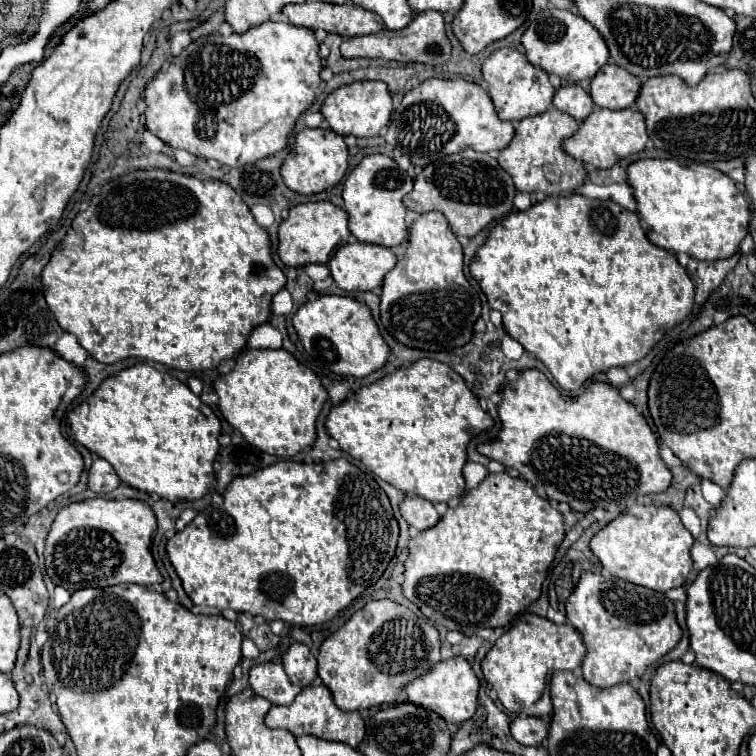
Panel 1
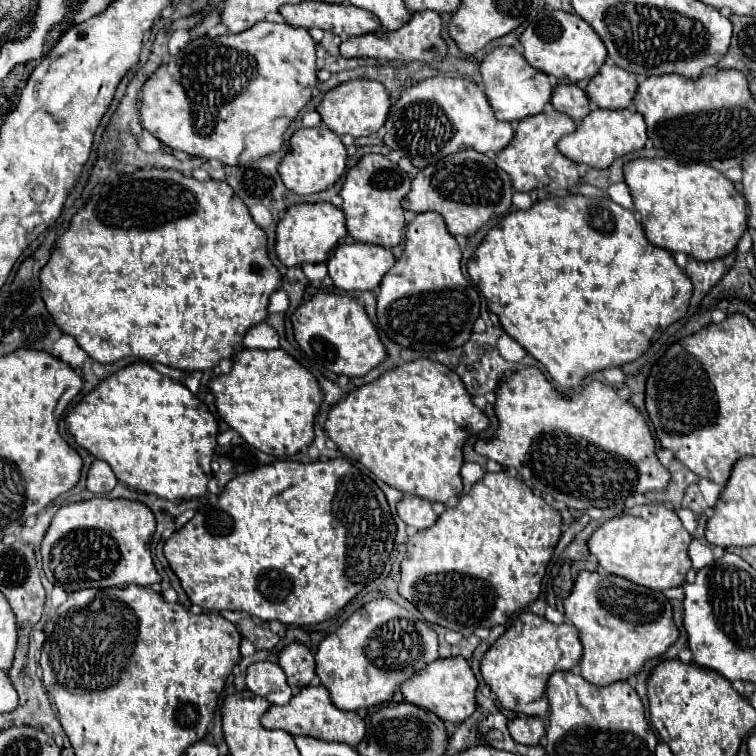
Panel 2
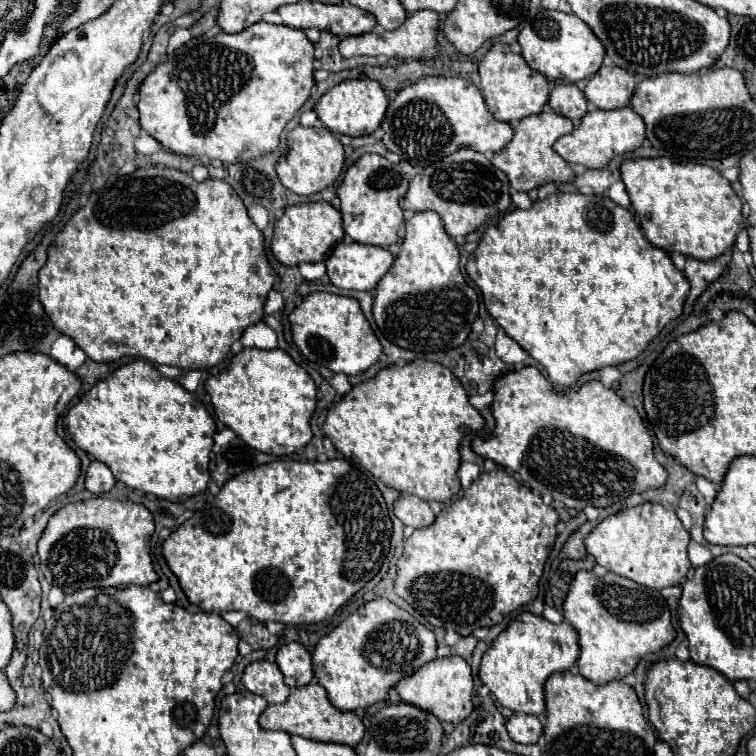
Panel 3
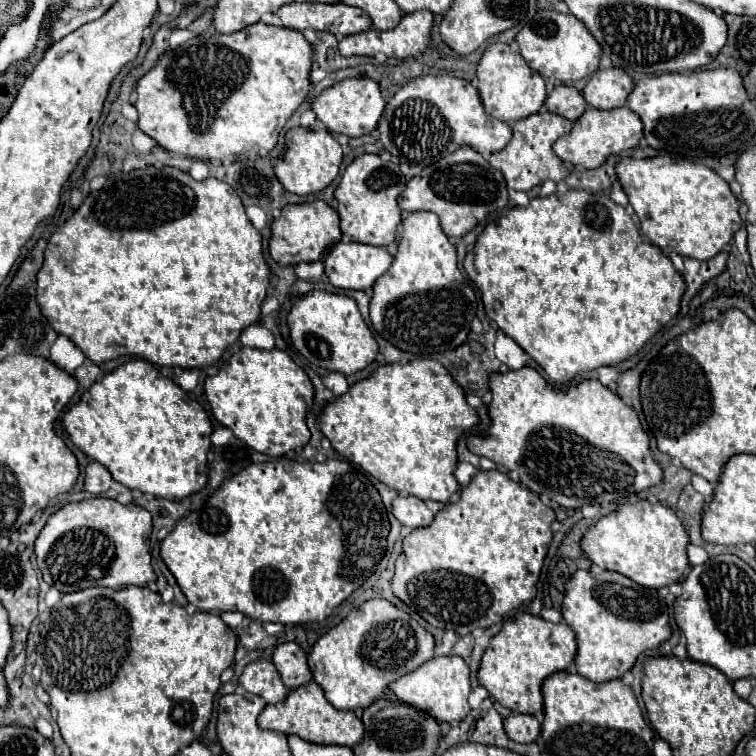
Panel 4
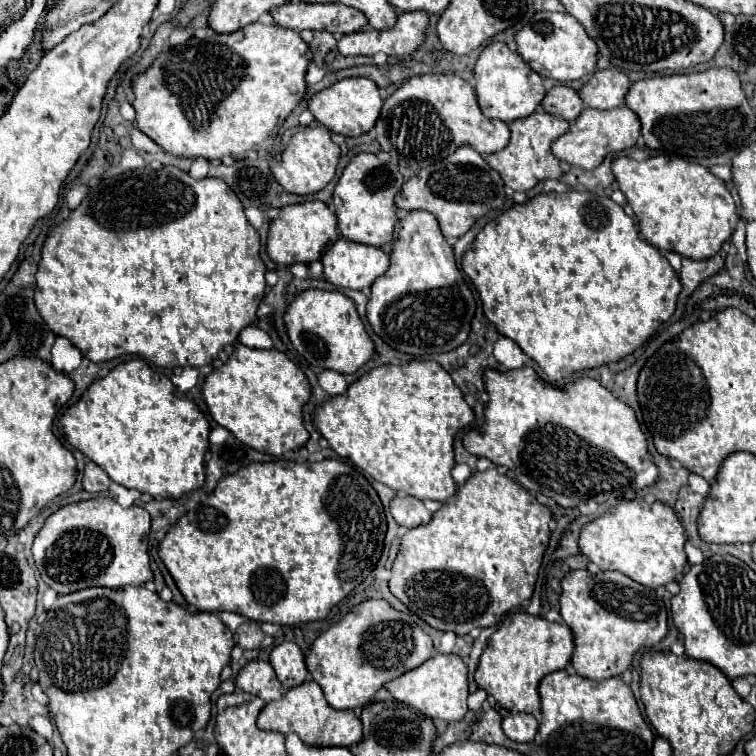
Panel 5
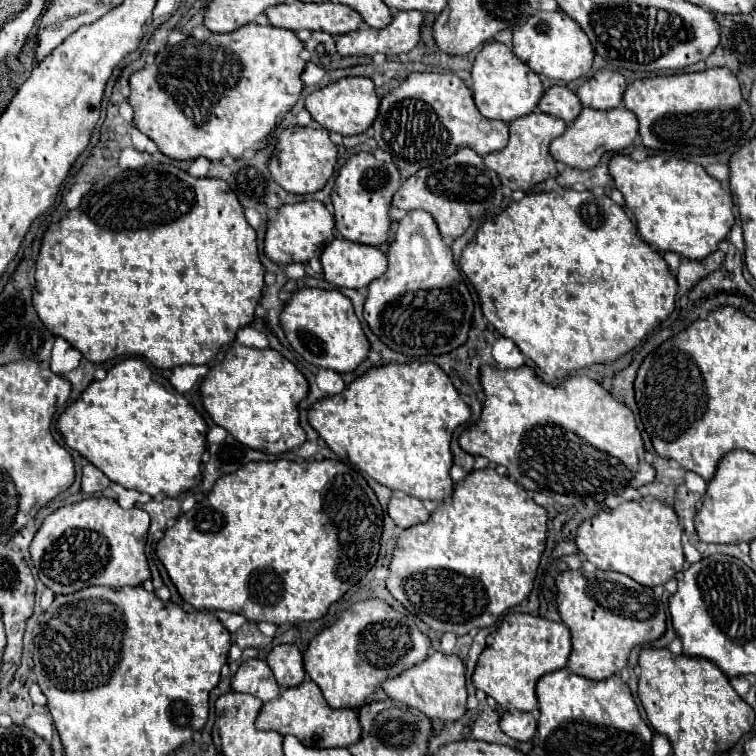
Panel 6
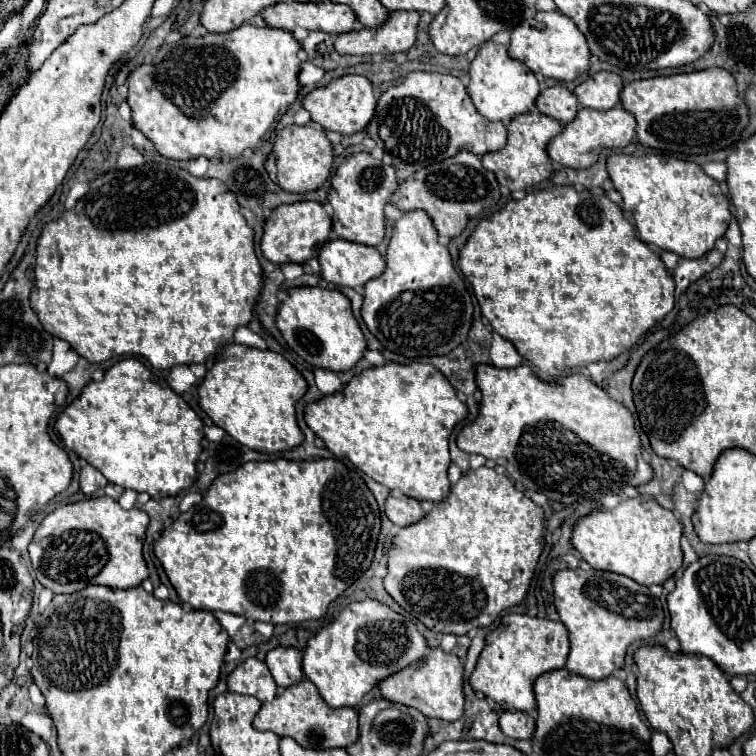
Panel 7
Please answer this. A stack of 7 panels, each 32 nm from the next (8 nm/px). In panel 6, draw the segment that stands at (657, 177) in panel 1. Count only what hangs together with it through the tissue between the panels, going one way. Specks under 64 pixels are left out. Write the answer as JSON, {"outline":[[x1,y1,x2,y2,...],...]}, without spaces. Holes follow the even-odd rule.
{"outline":[[614,154,608,170,624,196,626,208,636,218,640,238,650,246,658,246,662,252,670,250,684,258,700,260,708,252,718,250,718,242,726,238,734,224,732,196,700,164,666,158,664,154,646,156,640,162,624,154]]}

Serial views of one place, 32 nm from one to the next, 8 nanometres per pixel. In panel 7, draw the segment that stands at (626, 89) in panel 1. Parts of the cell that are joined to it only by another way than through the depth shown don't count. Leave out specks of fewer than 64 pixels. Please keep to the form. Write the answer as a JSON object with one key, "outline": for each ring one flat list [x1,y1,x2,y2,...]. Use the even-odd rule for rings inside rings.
{"outline":[[596,72,574,88,574,94,584,108,610,110,620,104,622,78,614,72]]}

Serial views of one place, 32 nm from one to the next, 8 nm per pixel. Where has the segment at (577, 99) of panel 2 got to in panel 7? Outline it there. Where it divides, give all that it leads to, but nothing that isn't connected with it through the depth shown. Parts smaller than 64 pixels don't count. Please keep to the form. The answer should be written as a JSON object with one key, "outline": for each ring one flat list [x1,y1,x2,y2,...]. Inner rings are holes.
{"outline":[[550,86,550,88,544,88,540,92,540,96,536,98,536,108,540,114,566,124,576,116,578,100,568,88]]}

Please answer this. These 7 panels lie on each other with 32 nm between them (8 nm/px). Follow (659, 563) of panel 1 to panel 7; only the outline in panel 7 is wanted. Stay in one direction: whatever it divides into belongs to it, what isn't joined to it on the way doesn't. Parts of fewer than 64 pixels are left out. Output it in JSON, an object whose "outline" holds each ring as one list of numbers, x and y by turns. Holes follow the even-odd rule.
{"outline":[[638,496,622,500,616,508,594,508,594,512,576,520,570,542,594,570,624,574,638,584,652,586,662,584,682,568,680,538,682,524,674,512,662,508,656,500,640,500]]}

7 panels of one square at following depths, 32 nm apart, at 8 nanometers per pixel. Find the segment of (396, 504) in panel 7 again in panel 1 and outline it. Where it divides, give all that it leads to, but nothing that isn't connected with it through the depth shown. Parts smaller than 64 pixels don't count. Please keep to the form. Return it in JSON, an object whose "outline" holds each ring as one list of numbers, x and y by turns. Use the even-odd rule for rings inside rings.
{"outline":[[406,496,402,500,400,514,416,530,432,528,440,520,440,514,434,510,434,504,420,496]]}

